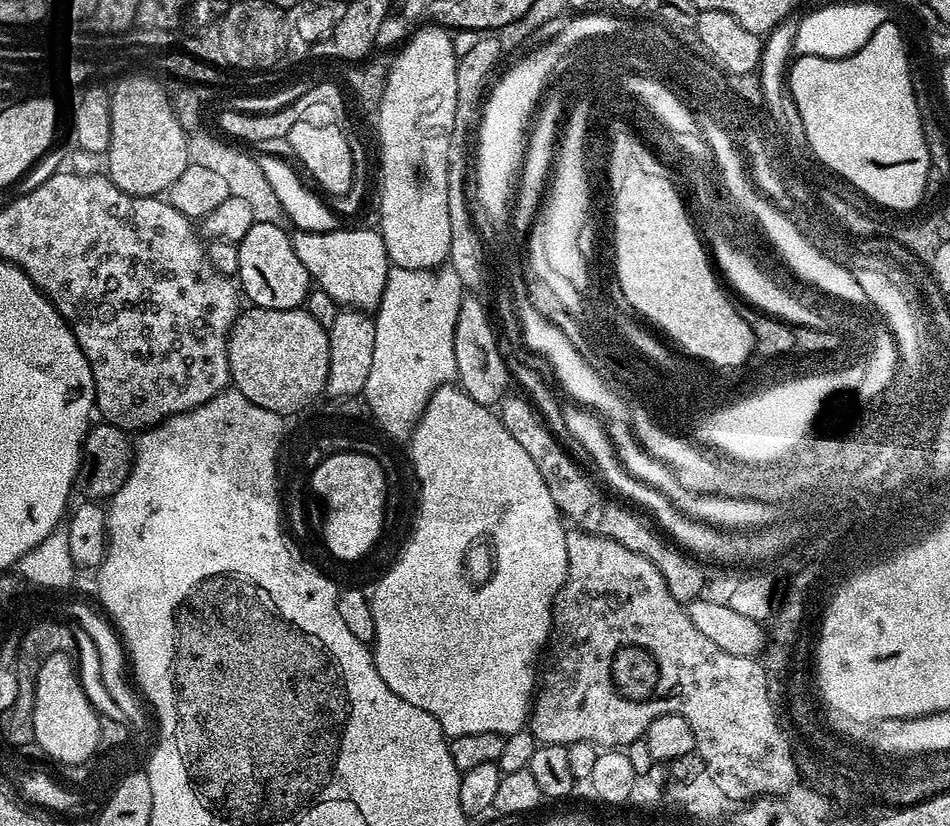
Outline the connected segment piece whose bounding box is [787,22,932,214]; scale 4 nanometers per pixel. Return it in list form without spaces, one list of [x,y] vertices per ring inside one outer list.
[[[887,22],[878,26],[878,30],[856,53],[840,59],[800,56],[791,61],[787,75],[792,79],[793,96],[799,101],[808,135],[819,152],[818,159],[824,159],[844,175],[852,177],[865,192],[871,192],[876,199],[884,201],[896,214],[919,206],[932,166],[909,69],[904,36],[898,25]]]

